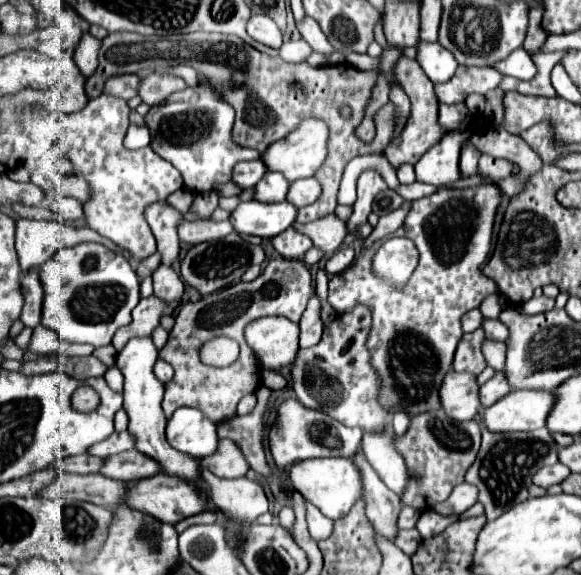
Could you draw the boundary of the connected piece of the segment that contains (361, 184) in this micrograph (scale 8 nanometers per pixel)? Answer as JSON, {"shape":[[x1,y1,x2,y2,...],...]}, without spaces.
{"shape":[[365,170,359,180,357,180,357,202,353,204,353,214,347,222,349,232,353,232,361,222,367,220,367,214,371,212,371,204,375,200,375,196,385,190,387,184,383,180,383,176,377,170]]}

